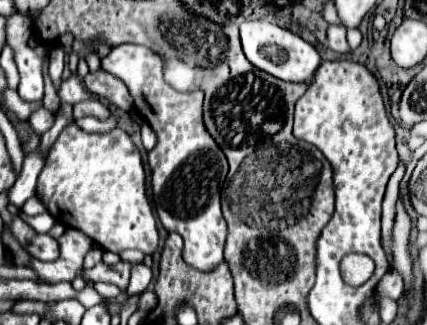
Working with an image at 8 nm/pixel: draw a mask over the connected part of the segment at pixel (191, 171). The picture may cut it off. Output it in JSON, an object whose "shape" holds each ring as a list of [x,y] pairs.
{"shape":[[[122,44],[114,47],[108,57],[102,59],[102,69],[122,79],[134,99],[138,113],[158,135],[156,147],[148,153],[148,165],[152,169],[152,195],[158,217],[168,231],[178,233],[184,239],[184,261],[200,271],[210,271],[224,261],[226,221],[220,211],[220,189],[228,173],[228,161],[216,141],[210,137],[202,123],[202,91],[180,93],[172,89],[162,77],[162,59],[142,45]]]}

